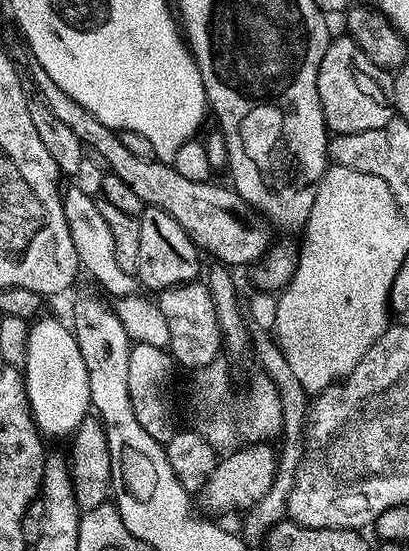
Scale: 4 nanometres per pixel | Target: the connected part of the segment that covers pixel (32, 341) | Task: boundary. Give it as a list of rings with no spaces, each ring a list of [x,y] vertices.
[[[39,317],[29,326],[27,356],[21,368],[27,401],[35,426],[44,436],[64,435],[70,437],[91,411],[89,373],[81,349],[75,340],[75,332],[59,319]]]

